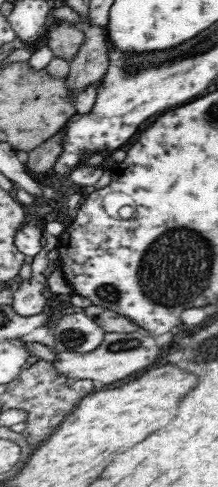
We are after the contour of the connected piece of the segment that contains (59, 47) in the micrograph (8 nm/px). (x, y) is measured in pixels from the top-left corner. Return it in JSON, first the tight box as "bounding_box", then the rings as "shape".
{"bounding_box":[44,23,84,62],"shape":[[[52,23],[45,35],[44,44],[49,46],[55,57],[71,62],[83,43],[84,33],[74,23]]]}

